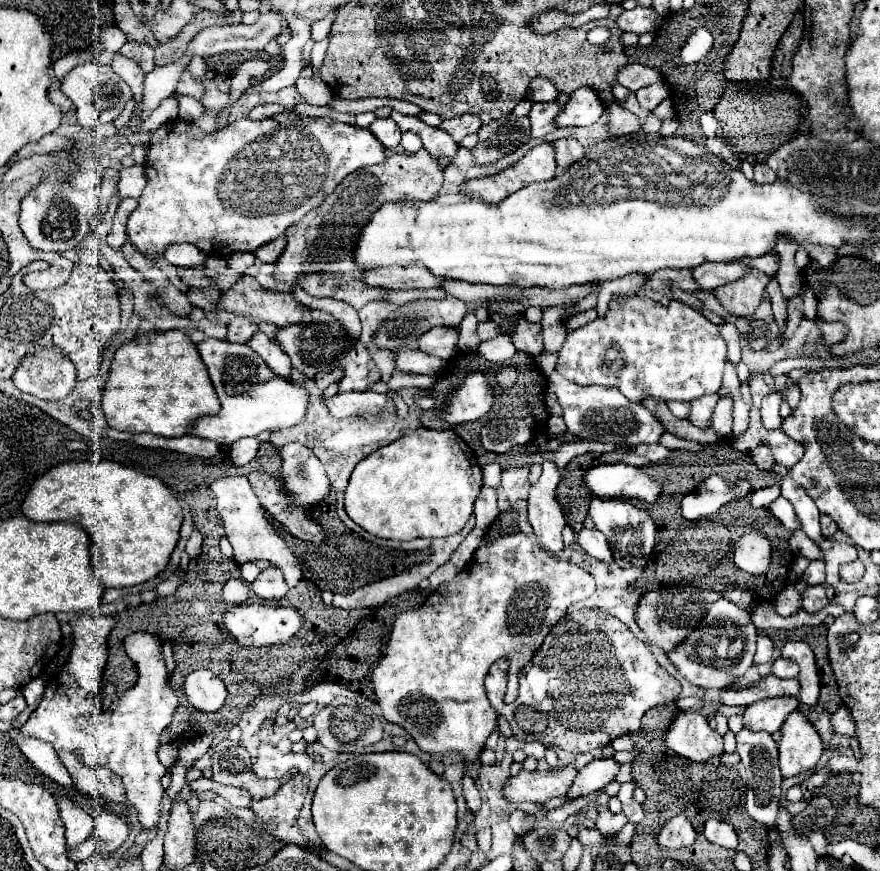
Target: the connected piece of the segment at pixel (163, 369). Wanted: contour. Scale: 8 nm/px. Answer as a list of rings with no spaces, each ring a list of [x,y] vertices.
[[[168,330],[160,334],[148,332],[122,344],[116,350],[114,362],[110,366],[110,378],[106,382],[100,406],[110,428],[122,432],[148,432],[164,438],[184,436],[200,418],[216,416],[220,412],[218,396],[214,392],[208,370],[196,350],[196,344],[192,344],[192,340],[182,330]]]

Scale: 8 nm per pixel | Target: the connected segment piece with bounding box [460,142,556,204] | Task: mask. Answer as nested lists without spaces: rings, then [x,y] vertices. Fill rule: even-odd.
[[[544,142],[540,146],[534,146],[522,160],[518,160],[514,166],[502,170],[496,176],[488,178],[476,178],[460,186],[462,194],[480,194],[488,204],[500,204],[504,196],[518,192],[520,188],[552,180],[556,172],[556,158],[554,158],[554,144]]]

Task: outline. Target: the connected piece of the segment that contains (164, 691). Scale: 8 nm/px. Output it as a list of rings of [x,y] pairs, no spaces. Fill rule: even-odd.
[[[80,614],[70,620],[70,626],[74,630],[74,650],[58,678],[46,686],[38,708],[22,726],[22,732],[50,742],[56,750],[76,750],[88,766],[108,768],[118,774],[124,780],[128,801],[138,810],[140,824],[144,830],[156,834],[160,822],[160,806],[166,794],[160,784],[166,768],[158,760],[158,746],[162,730],[170,724],[176,712],[178,698],[168,684],[168,676],[164,676],[166,670],[160,652],[160,640],[154,634],[136,632],[126,638],[126,654],[138,666],[138,682],[114,704],[94,704],[94,680],[89,677],[96,675],[95,668],[99,668],[99,675],[104,675],[108,657],[107,641],[115,624],[112,616],[102,614]]]

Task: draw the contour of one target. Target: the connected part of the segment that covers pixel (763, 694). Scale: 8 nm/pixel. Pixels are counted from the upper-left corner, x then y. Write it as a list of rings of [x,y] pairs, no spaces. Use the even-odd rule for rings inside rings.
[[[766,676],[746,688],[730,688],[720,694],[720,700],[728,706],[736,704],[754,704],[758,700],[776,698],[776,696],[800,696],[800,684],[798,680],[780,680],[776,676]]]

